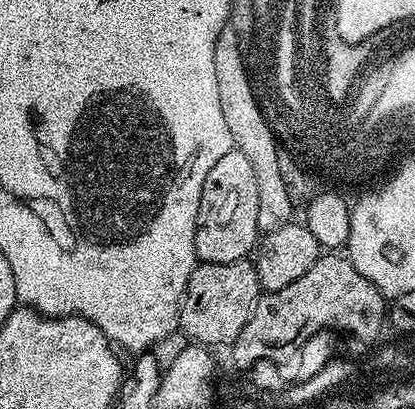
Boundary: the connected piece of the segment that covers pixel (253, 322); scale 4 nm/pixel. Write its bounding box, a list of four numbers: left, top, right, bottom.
[229,255,389,371]

